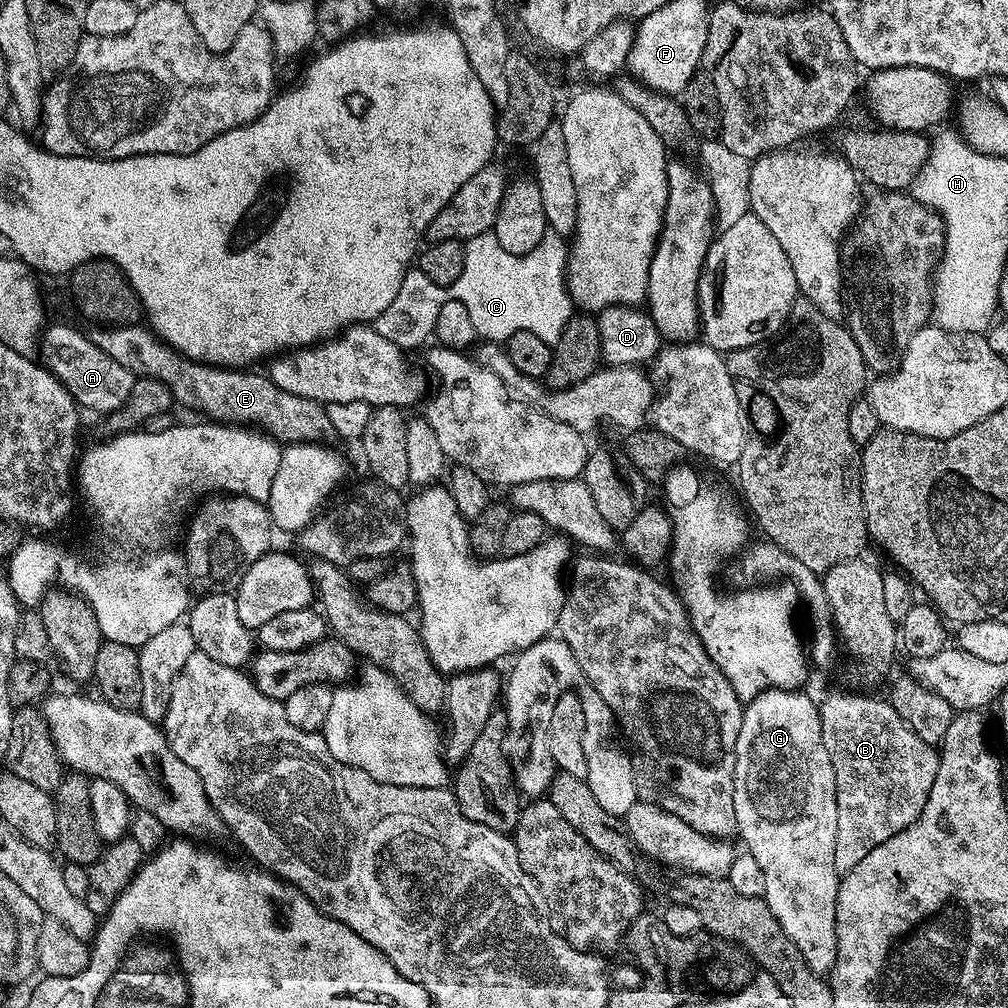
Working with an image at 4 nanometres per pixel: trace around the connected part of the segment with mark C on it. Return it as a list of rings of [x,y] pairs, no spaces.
[[[489,230],[470,237],[464,244],[462,274],[458,274],[458,278],[453,283],[456,288],[451,284],[448,287],[452,292],[456,292],[456,297],[460,296],[457,301],[462,302],[462,306],[466,306],[470,319],[474,321],[477,337],[488,342],[507,342],[510,334],[518,330],[530,330],[530,334],[542,338],[542,342],[554,345],[558,342],[558,338],[562,338],[562,330],[574,314],[572,295],[568,292],[566,279],[569,251],[570,248],[565,239],[549,230],[545,232],[542,242],[534,246],[534,250],[521,256],[510,254],[502,250],[495,231]]]

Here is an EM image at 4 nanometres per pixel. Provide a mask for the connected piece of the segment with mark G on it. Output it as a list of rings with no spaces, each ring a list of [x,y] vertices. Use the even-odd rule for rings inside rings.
[[[767,688],[753,700],[744,704],[742,730],[738,730],[736,757],[734,758],[734,818],[739,839],[744,839],[743,847],[758,862],[762,875],[766,878],[766,890],[762,899],[768,903],[774,918],[786,930],[790,942],[802,950],[802,958],[806,958],[806,966],[818,974],[831,973],[836,961],[836,907],[838,906],[838,886],[842,873],[834,866],[834,834],[838,834],[838,798],[836,797],[836,771],[834,762],[830,762],[830,754],[826,754],[826,742],[822,742],[822,722],[820,709],[815,699],[811,700],[804,690],[787,688]]]

